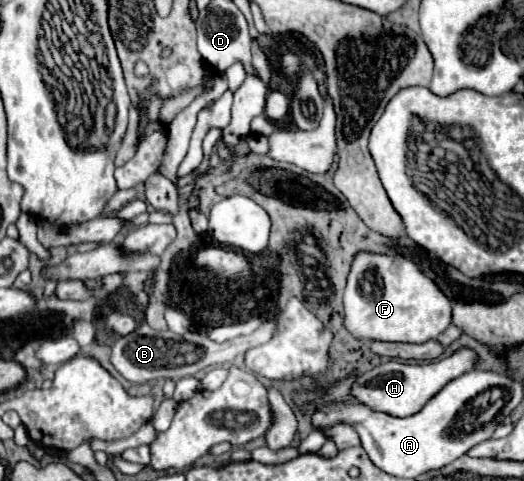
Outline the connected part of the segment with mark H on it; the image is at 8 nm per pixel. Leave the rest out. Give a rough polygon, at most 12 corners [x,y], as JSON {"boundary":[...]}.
{"boundary":[[461,347],[409,365],[391,359],[359,373],[357,403],[411,417],[443,385],[479,365]]}

